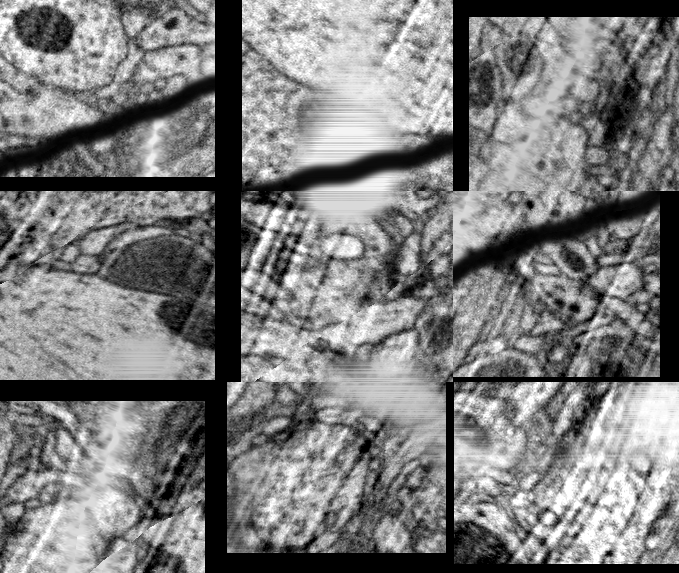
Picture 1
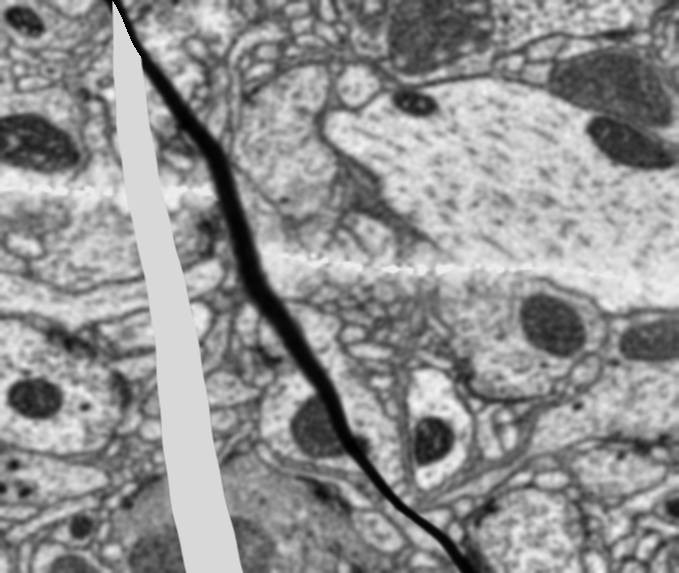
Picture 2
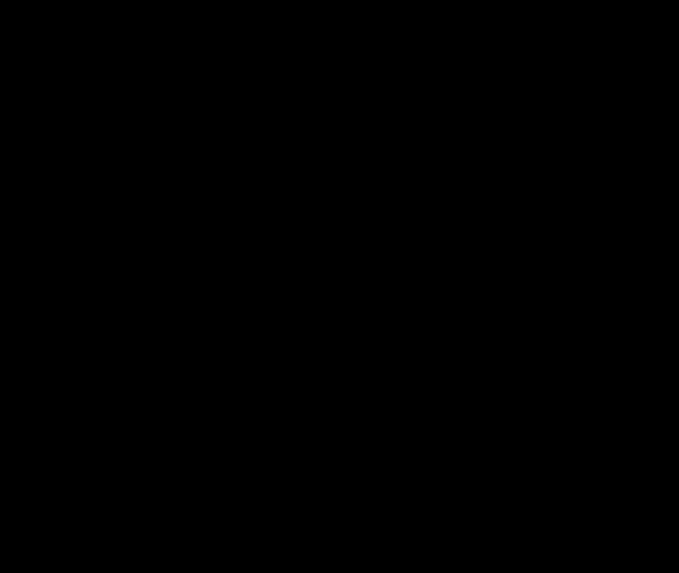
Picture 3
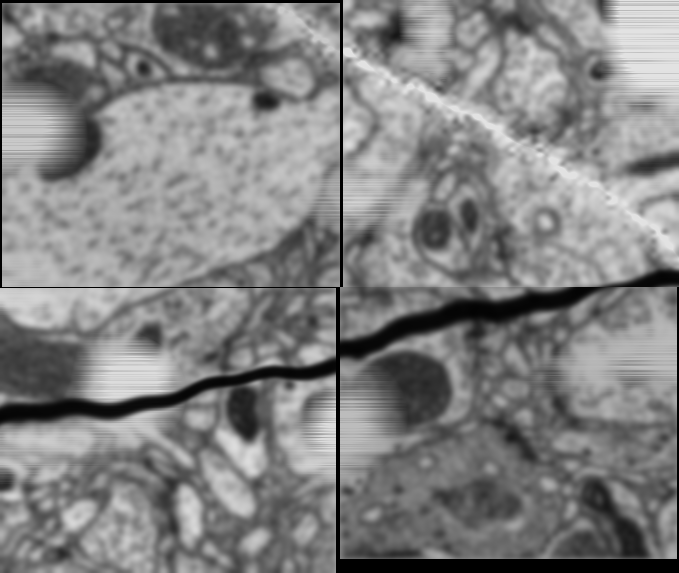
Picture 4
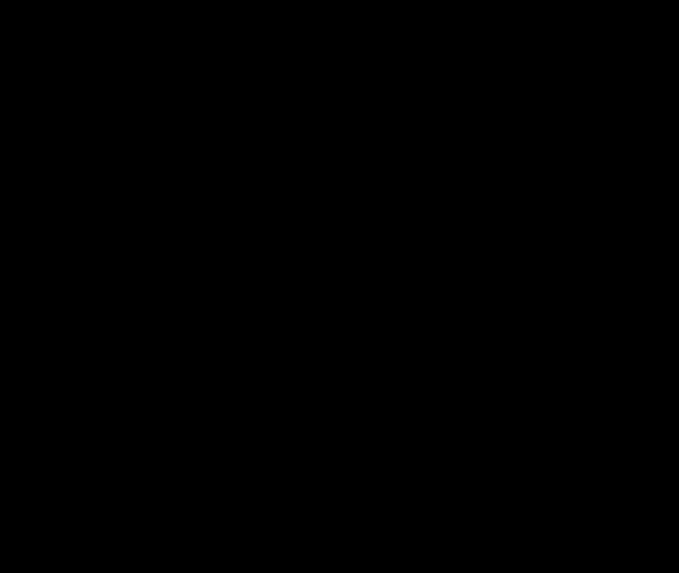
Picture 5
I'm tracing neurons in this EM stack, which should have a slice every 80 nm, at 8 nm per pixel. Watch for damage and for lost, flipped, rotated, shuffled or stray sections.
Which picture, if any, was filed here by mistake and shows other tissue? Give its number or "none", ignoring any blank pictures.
none

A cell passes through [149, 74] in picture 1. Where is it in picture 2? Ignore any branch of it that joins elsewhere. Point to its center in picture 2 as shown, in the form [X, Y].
[218, 419]

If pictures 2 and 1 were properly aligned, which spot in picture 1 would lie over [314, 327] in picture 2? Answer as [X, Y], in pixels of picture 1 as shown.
[571, 137]

